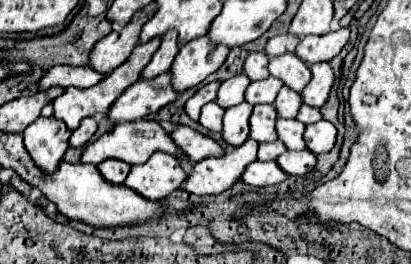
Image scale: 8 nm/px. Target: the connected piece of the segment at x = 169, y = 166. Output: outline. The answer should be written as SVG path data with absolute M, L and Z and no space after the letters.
M154 152L148 162L132 166L126 186L146 200L164 200L186 180L186 172L172 154Z

